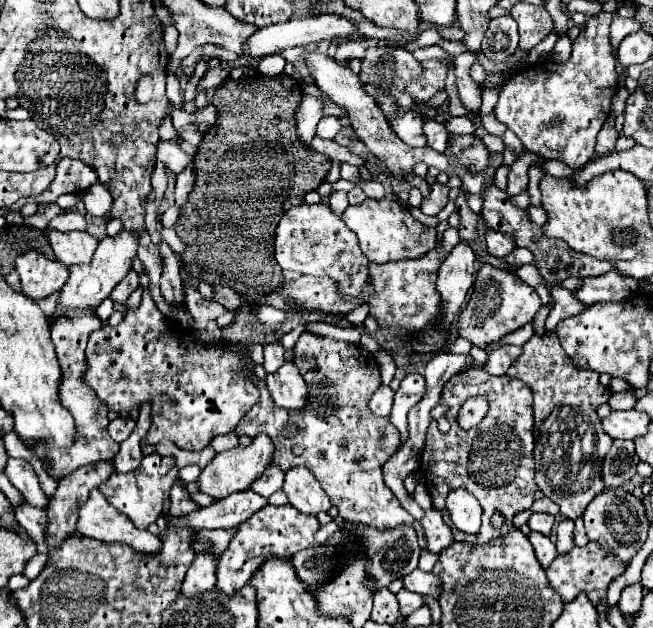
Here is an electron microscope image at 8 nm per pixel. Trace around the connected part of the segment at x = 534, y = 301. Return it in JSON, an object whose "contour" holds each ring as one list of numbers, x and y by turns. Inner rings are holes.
{"contour":[[485,262,477,272,473,294,465,310,459,314,457,330,459,336,467,338,471,344,485,348,485,344,497,342,501,336,529,324,539,312,539,308,541,308,541,298,535,292,535,288,527,286,517,274,495,268,489,262]]}

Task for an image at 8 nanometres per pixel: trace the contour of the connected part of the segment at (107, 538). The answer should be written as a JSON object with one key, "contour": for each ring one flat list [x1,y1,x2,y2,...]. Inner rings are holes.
{"contour":[[91,490,89,500,79,508,77,530,83,536,101,542,127,544,141,554,159,554,161,538,149,530,139,530,135,524,121,514,99,490]]}

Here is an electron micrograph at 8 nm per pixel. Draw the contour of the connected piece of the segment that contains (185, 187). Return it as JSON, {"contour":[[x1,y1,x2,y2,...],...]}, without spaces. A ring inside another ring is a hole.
{"contour":[[187,166,187,170,183,170,181,174,177,174,177,184,175,184,175,204,179,206,181,212,183,212,185,204,189,202,189,192,193,190,193,182,195,182,193,166]]}

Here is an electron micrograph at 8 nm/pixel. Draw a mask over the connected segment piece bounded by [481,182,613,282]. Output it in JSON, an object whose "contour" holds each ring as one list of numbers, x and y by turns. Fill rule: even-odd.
{"contour":[[495,182,483,186,481,190,481,196,483,196,483,210,481,210,481,216,485,218,487,226,491,230,497,230,501,234,507,234,515,240,517,246,523,246,523,248,529,248,533,254,535,254,535,262,537,262,537,270,541,272,541,276,547,280,547,282,561,282,561,280,567,280,567,278,589,278,589,276,599,276,599,274,605,274,609,270,613,270,611,262,605,262,605,260,597,260,593,256,587,256,587,254,581,254,573,248,569,248,567,242,559,240,559,238,549,238,547,234,543,234,541,226,531,222,527,210,521,210,517,206,511,204,509,200,509,194,505,190,501,190]]}

